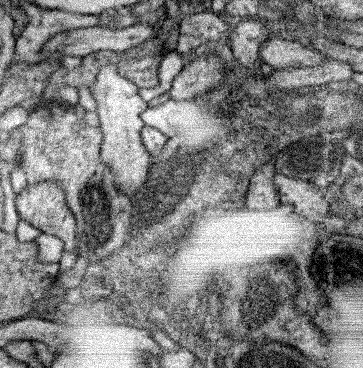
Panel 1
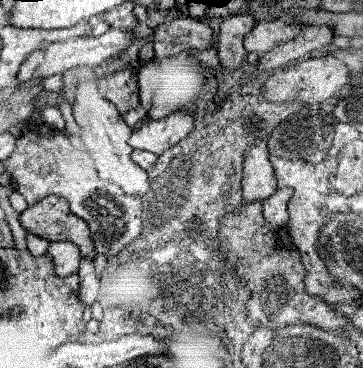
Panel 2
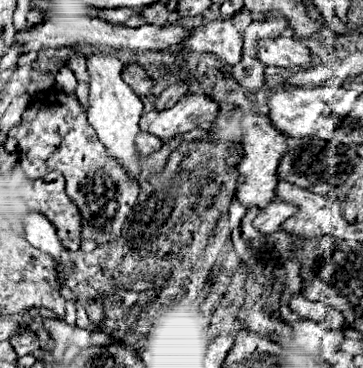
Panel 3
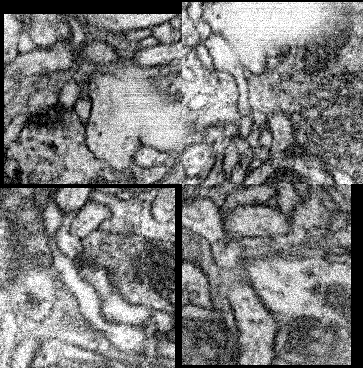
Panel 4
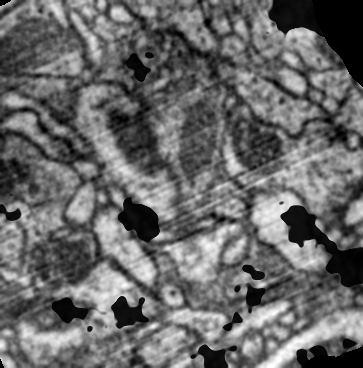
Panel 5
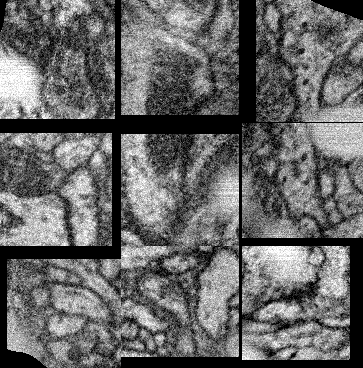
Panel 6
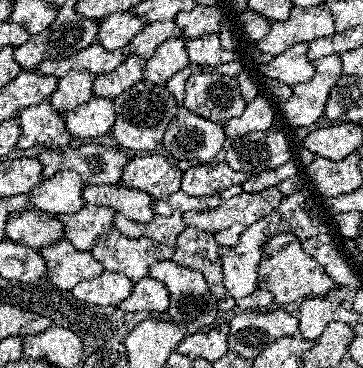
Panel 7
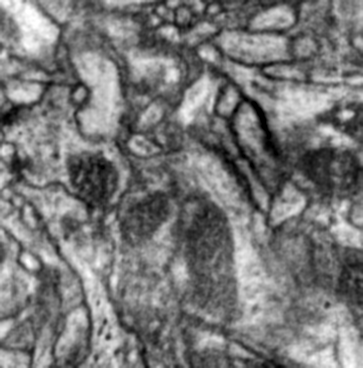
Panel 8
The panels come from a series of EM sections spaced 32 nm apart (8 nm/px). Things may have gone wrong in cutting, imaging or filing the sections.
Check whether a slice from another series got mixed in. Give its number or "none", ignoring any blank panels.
7

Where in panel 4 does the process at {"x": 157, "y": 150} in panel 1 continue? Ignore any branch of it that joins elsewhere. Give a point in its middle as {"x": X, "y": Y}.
{"x": 147, "y": 157}

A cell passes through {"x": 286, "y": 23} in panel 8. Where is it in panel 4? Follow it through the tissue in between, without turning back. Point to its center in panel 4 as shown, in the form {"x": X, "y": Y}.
{"x": 253, "y": 195}

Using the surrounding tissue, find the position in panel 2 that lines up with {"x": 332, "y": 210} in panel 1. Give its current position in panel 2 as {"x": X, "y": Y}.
{"x": 332, "y": 186}

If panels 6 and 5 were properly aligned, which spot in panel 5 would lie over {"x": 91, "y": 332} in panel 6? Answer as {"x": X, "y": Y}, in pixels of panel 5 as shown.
{"x": 198, "y": 362}

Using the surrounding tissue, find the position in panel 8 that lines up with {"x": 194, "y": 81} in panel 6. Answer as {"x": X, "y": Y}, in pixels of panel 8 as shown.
{"x": 192, "y": 279}

